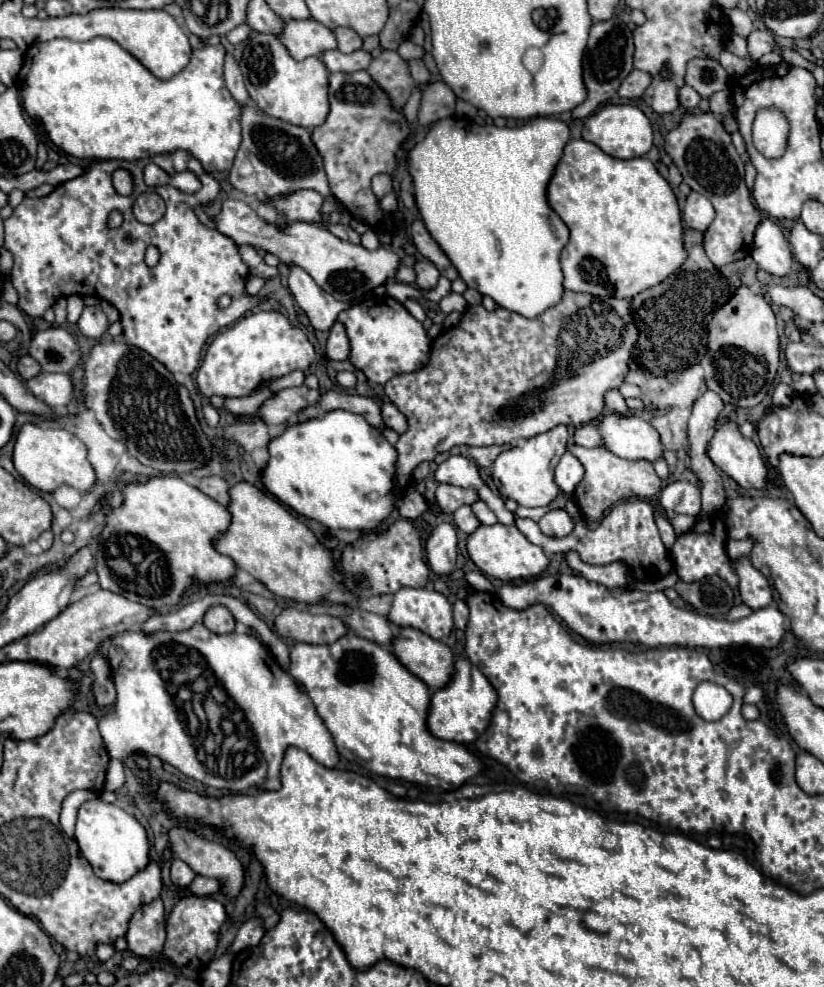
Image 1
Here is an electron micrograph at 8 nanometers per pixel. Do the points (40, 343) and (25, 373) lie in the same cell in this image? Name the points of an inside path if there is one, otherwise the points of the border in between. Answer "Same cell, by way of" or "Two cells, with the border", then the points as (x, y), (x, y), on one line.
Two cells, with the border (26, 351), (29, 353), (29, 356), (32, 356), (41, 365), (42, 371)

